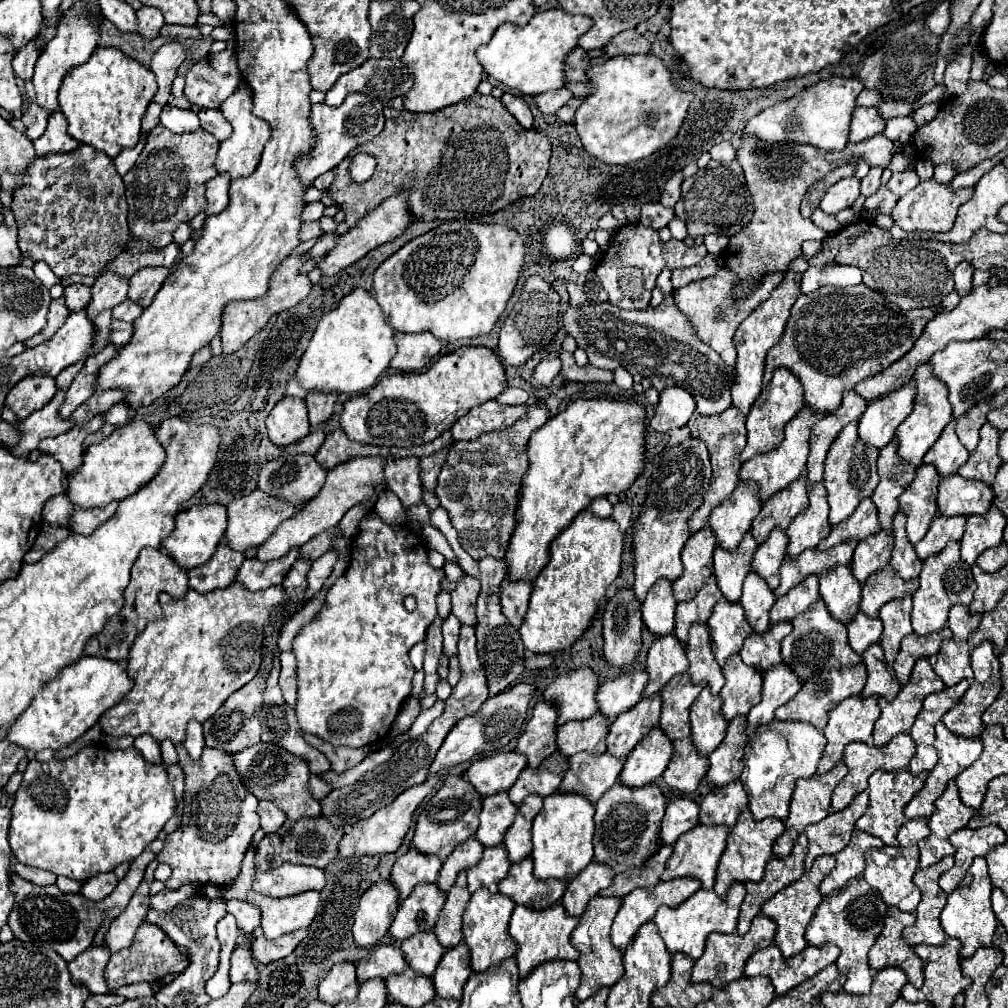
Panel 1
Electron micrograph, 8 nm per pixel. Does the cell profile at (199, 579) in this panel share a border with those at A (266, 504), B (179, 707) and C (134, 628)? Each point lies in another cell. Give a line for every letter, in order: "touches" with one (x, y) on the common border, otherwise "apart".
A: touches (232, 547)
B: touches (212, 590)
C: touches (188, 579)

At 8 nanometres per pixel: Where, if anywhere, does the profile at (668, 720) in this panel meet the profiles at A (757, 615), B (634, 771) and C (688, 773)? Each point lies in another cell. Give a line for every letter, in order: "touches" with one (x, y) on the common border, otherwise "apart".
A: apart
B: touches (664, 734)
C: touches (681, 738)

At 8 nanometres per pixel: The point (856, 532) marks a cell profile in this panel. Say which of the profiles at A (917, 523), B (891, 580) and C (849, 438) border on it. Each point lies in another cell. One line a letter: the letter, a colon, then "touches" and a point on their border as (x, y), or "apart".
A: apart
B: apart
C: touches (852, 512)

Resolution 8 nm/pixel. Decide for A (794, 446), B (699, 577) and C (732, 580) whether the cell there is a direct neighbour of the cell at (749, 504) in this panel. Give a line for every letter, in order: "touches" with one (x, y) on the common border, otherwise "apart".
A: touches (757, 497)
B: touches (713, 534)
C: touches (736, 546)

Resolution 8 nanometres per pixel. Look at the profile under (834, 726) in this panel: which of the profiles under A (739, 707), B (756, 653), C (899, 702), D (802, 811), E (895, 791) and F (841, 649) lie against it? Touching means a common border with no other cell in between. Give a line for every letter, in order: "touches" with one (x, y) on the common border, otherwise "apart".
A: apart
B: apart
C: touches (876, 720)
D: touches (828, 770)
E: apart
F: apart

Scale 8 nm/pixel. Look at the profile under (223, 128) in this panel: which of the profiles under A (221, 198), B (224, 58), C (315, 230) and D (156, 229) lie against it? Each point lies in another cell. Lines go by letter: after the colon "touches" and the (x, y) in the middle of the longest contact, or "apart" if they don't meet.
A: apart
B: touches (209, 107)
C: apart
D: touches (211, 134)

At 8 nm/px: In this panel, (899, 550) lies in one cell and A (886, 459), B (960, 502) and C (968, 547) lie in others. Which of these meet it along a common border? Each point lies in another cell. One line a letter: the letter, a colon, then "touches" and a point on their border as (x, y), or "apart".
A: touches (892, 521)
B: apart
C: apart

